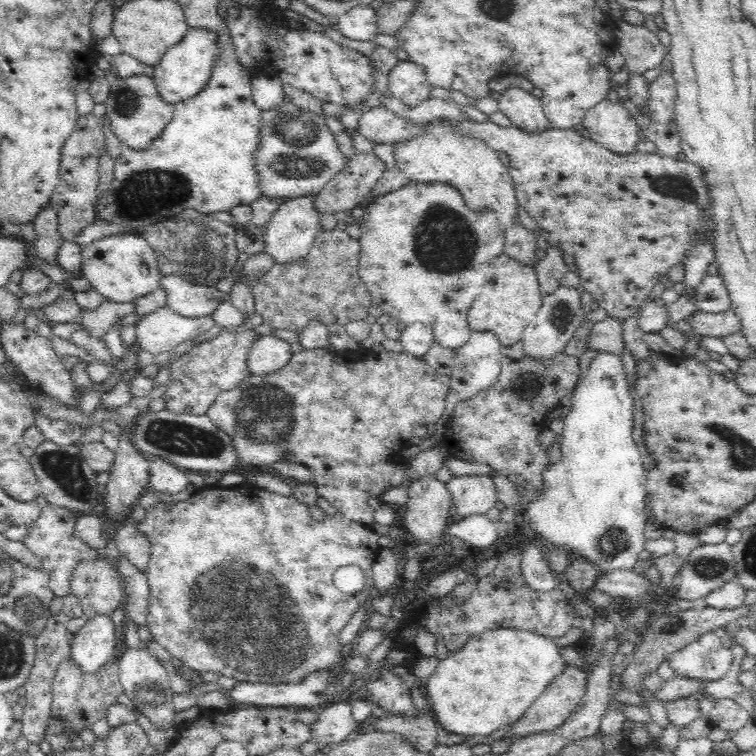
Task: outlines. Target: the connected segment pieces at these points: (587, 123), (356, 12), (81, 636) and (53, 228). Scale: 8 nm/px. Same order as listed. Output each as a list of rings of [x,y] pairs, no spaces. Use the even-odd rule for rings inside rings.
[[[604,99],[585,113],[582,125],[594,142],[621,154],[634,154],[640,136],[634,115],[622,103]]]
[[[357,6],[335,18],[336,28],[350,40],[376,40],[377,12],[368,6]]]
[[[100,615],[88,619],[71,640],[69,658],[80,667],[82,672],[96,672],[110,660],[116,660],[115,634],[112,617]]]
[[[48,202],[33,220],[34,229],[37,232],[37,241],[33,245],[32,252],[41,260],[47,261],[52,265],[58,265],[56,257],[58,257],[58,252],[60,252],[60,245],[66,241],[57,231],[57,224],[57,212],[51,202]]]

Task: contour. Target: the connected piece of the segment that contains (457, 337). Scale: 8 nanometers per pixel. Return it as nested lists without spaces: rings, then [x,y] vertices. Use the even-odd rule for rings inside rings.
[[[454,310],[443,313],[438,316],[433,326],[435,343],[456,350],[471,338],[472,331],[468,325],[467,314]]]

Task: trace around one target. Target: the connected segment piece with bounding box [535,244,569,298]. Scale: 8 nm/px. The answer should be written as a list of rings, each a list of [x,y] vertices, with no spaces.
[[[551,244],[548,247],[546,257],[535,268],[543,298],[561,288],[560,279],[569,271],[569,266],[564,262],[566,254]]]

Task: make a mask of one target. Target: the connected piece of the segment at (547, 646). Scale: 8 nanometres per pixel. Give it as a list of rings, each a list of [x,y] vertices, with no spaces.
[[[497,628],[483,632],[481,635],[473,636],[460,650],[456,652],[448,652],[448,656],[444,660],[438,662],[434,674],[430,676],[430,680],[426,682],[426,696],[428,702],[431,703],[432,712],[434,712],[434,718],[438,721],[438,724],[447,732],[462,735],[464,737],[470,736],[486,736],[488,737],[493,732],[496,732],[499,728],[502,728],[504,724],[514,724],[519,718],[528,710],[529,706],[536,700],[545,690],[545,688],[558,676],[562,674],[566,663],[558,651],[558,644],[554,643],[550,637],[542,636],[537,632],[532,632],[526,629],[514,629],[514,628]]]

